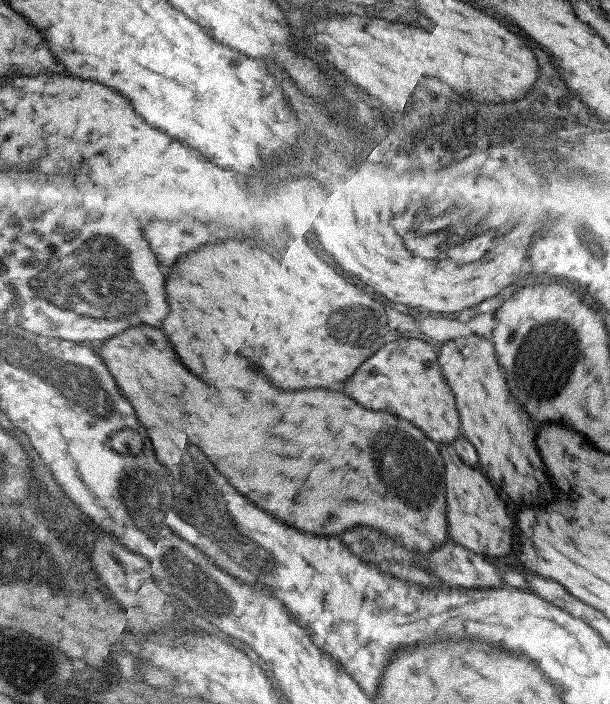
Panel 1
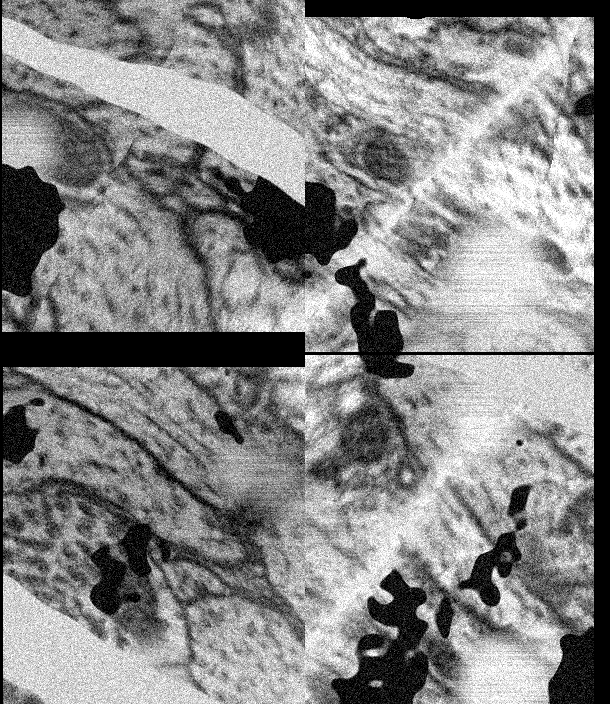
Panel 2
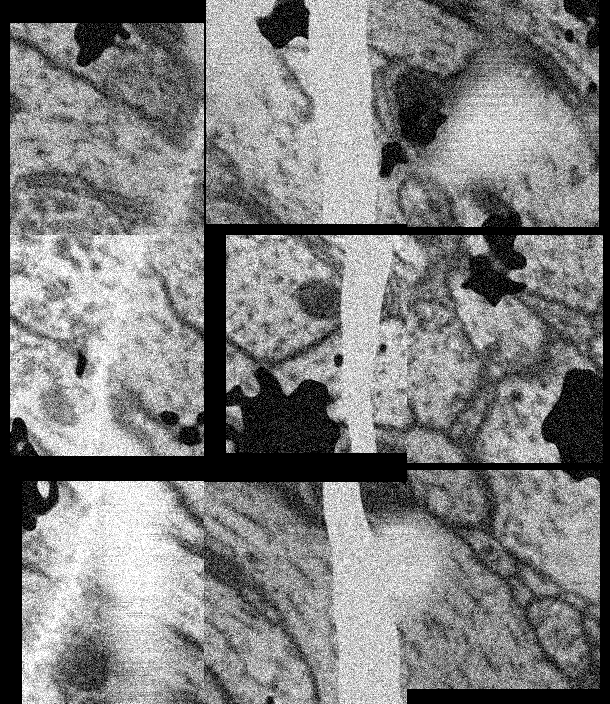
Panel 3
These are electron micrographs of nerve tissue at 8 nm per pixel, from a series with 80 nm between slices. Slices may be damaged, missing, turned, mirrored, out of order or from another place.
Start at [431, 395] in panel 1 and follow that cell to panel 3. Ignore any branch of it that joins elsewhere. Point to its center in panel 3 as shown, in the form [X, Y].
[383, 378]

